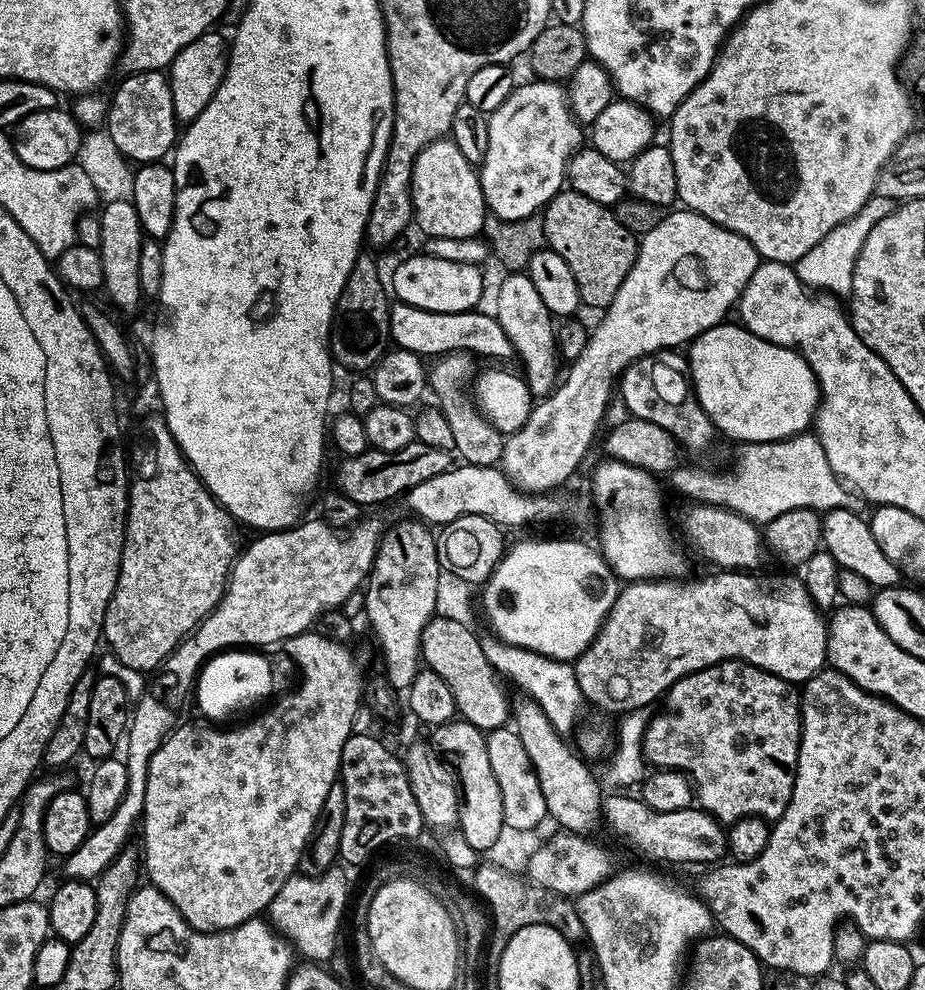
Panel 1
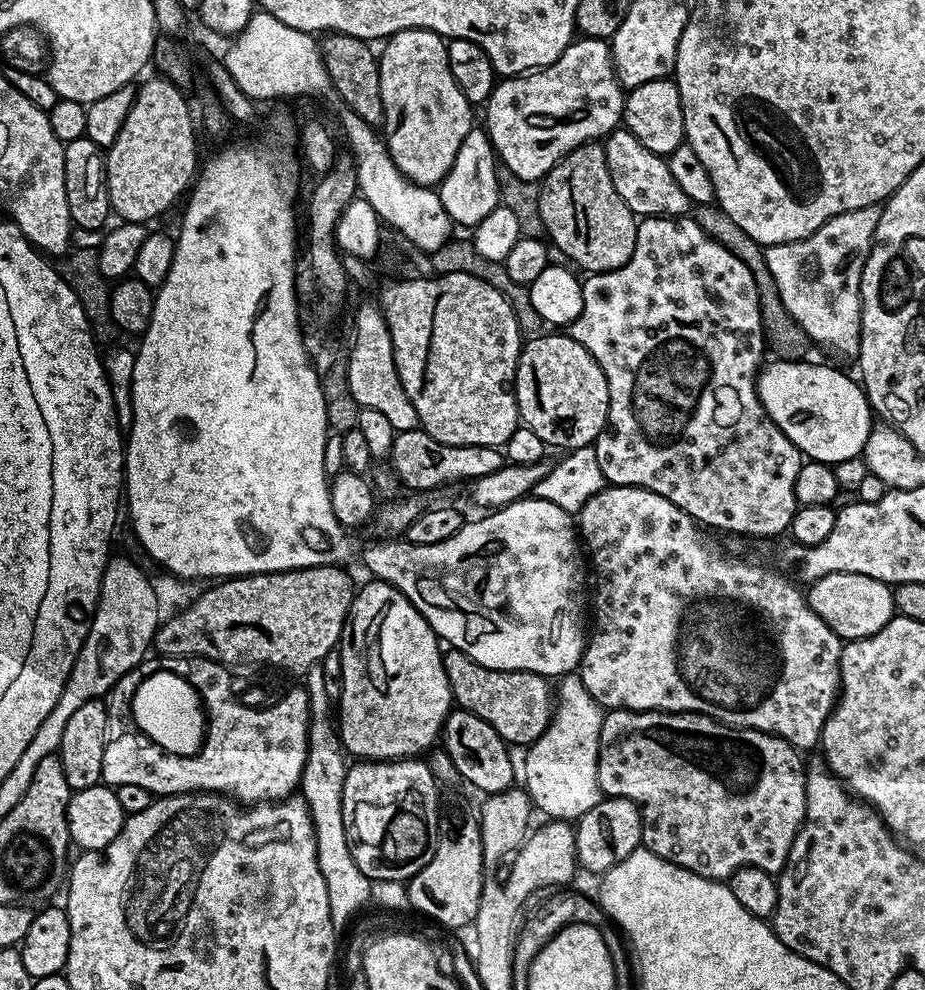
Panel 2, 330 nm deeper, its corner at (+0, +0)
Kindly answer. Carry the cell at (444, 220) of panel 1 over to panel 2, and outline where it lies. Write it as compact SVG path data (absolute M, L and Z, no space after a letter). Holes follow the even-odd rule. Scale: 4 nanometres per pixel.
M411 28L388 37L383 48L384 53L381 51L378 56L384 107L382 136L387 143L389 156L406 179L424 188L439 186L446 178L450 166L454 166L462 138L466 138L466 134L474 126L473 105L468 103L468 99L454 82L454 74L450 74L445 37L425 28Z

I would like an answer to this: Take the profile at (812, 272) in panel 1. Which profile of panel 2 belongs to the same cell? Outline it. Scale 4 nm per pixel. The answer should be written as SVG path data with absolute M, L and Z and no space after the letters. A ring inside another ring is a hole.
M871 204L858 210L850 210L830 218L810 238L795 240L789 244L770 244L764 248L766 266L774 274L778 294L790 310L794 322L806 330L809 341L825 344L840 356L859 357L860 354L860 279L866 266L866 258L872 249L872 239L880 221L880 204Z

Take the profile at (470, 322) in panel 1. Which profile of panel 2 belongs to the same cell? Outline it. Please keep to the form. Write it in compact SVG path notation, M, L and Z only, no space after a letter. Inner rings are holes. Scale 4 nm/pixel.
M650 216L639 221L637 226L637 245L634 248L634 254L630 260L620 269L610 270L608 273L589 275L583 281L583 286L582 314L578 314L578 318L570 325L570 335L574 342L578 342L592 355L594 362L598 362L602 374L606 374L606 382L608 383L608 423L604 431L600 433L600 437L594 441L594 447L598 454L598 466L602 466L602 474L604 475L605 481L612 486L619 486L621 488L645 488L651 492L662 494L662 498L674 502L674 506L678 506L686 515L692 517L693 520L699 522L701 525L707 526L709 529L711 529L710 527L721 528L724 532L741 532L744 536L780 536L783 532L785 535L792 527L792 519L798 507L796 495L794 494L794 478L798 478L798 470L802 463L802 453L790 442L790 438L786 438L786 434L782 434L782 430L778 430L778 426L768 417L760 401L760 396L756 392L756 378L762 367L762 361L765 359L763 356L766 356L766 345L764 342L762 322L760 321L758 290L754 286L754 274L750 274L750 270L746 270L746 262L734 258L734 254L730 254L730 250L726 250L718 242L714 242L709 238L702 230L702 226L698 226L695 218Z

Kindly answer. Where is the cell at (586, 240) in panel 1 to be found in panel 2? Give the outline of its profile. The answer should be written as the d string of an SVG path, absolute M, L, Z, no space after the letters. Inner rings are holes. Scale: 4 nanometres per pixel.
M588 141L584 144L580 144L574 150L568 152L567 155L560 159L558 163L548 171L547 175L545 175L540 182L539 212L540 218L543 221L545 235L551 238L549 238L551 245L562 249L577 269L582 268L585 271L583 273L596 275L598 273L608 273L610 270L620 269L634 254L634 248L637 245L637 226L639 221L630 208L622 201L622 198L619 197L618 190L615 189L614 182L611 181L609 166L606 163L605 148L603 143L599 141Z

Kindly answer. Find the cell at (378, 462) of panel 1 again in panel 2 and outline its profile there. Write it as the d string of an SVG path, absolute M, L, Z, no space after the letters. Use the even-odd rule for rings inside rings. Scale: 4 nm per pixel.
M415 428L396 433L390 463L391 471L396 473L405 489L440 488L443 484L454 483L455 480L471 482L486 474L494 474L494 470L504 467L506 456L500 448L443 444L430 438L428 432Z

